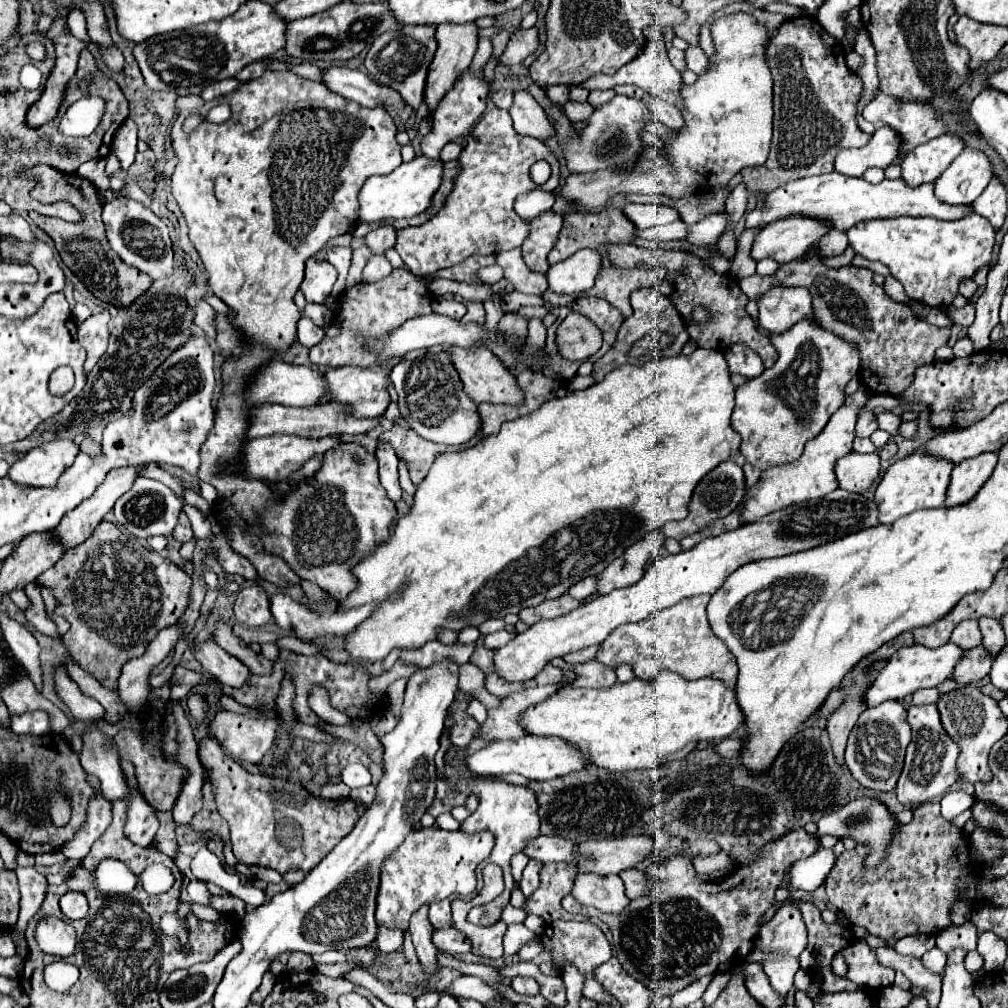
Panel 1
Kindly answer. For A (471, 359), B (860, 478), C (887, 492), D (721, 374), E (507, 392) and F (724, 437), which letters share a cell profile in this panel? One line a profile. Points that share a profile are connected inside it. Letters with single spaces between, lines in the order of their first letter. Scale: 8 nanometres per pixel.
A E
B
C
D F

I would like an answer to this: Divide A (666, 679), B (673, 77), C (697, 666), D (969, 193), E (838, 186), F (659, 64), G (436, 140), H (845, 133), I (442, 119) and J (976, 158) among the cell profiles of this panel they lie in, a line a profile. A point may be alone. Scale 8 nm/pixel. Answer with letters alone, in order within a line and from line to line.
A
B F
C
D J
E
G I
H

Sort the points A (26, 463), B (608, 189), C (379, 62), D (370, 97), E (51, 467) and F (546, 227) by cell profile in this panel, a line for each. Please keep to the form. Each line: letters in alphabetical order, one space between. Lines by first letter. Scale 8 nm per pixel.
A E
B
C
D
F

